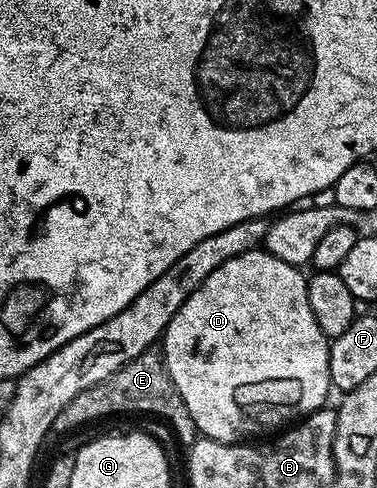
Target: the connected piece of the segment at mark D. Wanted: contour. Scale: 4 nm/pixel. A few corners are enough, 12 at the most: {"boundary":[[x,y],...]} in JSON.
{"boundary":[[255,251],[178,307],[197,434],[252,443],[334,381],[303,272]]}

